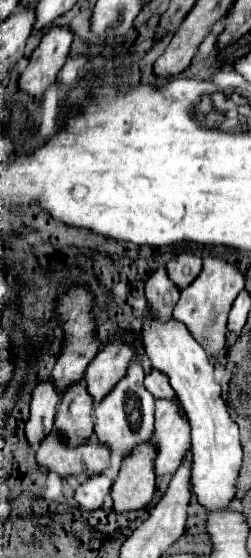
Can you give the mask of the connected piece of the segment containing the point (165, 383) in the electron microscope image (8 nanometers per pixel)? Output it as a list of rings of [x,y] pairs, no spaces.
[[[151,372],[149,376],[145,376],[145,388],[155,396],[155,398],[165,398],[165,400],[173,400],[175,392],[169,386],[169,380],[165,374],[161,372]]]

